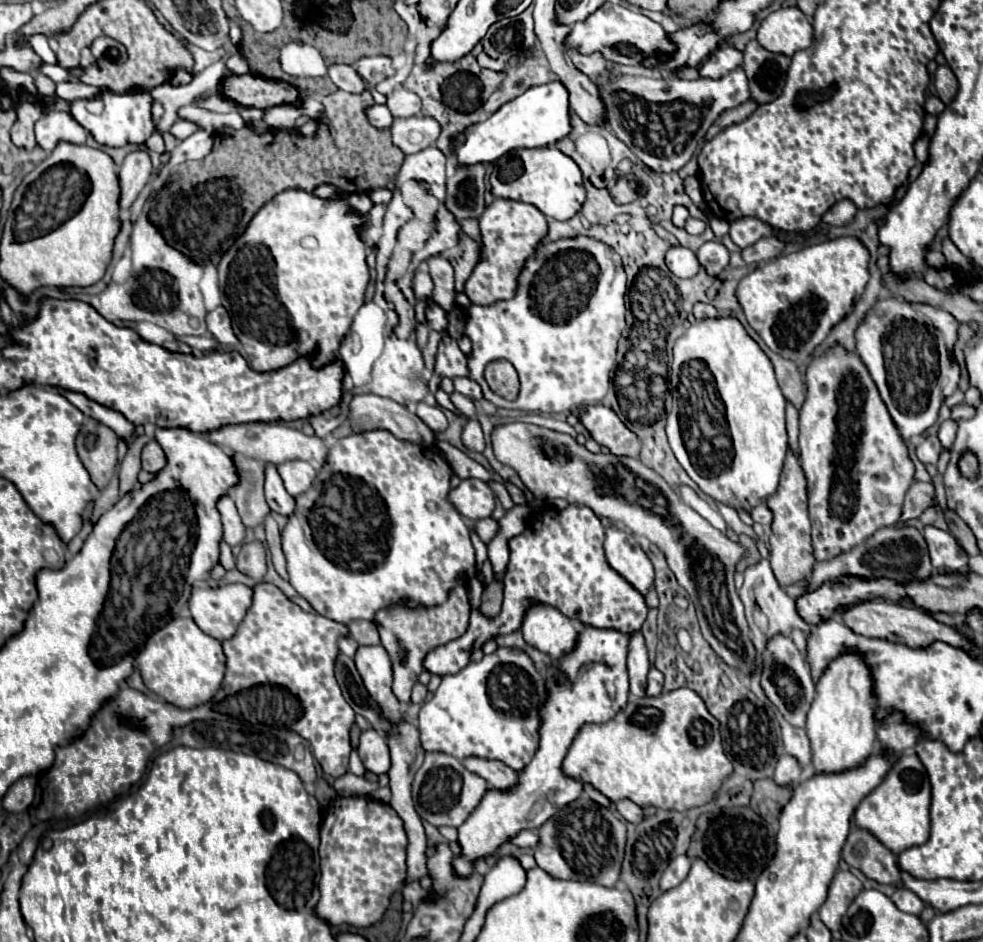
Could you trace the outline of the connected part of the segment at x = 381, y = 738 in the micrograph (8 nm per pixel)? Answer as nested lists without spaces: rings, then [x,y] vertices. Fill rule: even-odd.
[[[368,728],[360,734],[358,754],[366,770],[374,774],[384,774],[390,770],[390,752],[386,744],[386,736],[374,728]]]

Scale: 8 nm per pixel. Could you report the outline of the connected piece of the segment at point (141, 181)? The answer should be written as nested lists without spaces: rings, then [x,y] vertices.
[[[132,152],[126,156],[120,172],[118,172],[118,182],[120,182],[120,210],[128,210],[142,188],[150,182],[152,176],[152,164],[146,152]]]

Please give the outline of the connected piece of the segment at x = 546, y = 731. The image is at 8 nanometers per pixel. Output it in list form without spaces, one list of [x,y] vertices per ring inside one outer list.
[[[584,626],[578,632],[572,652],[556,658],[542,672],[546,678],[546,700],[538,710],[538,750],[534,758],[518,772],[518,780],[508,790],[486,790],[478,810],[458,828],[462,856],[454,858],[458,876],[472,874],[476,858],[494,854],[510,836],[530,828],[536,830],[562,806],[574,802],[582,794],[582,782],[562,772],[562,760],[578,734],[578,730],[592,720],[610,720],[624,706],[628,698],[628,670],[626,670],[628,636],[614,628]]]

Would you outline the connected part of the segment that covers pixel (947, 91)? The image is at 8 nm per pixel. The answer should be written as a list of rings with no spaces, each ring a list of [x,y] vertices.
[[[938,66],[936,70],[936,76],[934,76],[934,86],[936,86],[936,92],[938,92],[938,98],[948,106],[956,92],[958,92],[958,80],[954,76],[954,72],[948,68],[948,66]]]

